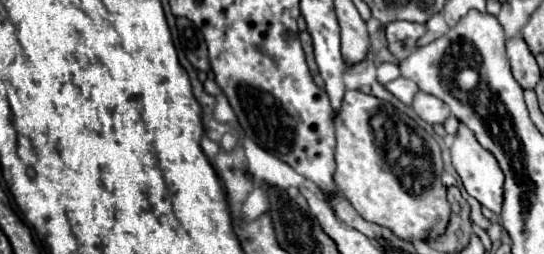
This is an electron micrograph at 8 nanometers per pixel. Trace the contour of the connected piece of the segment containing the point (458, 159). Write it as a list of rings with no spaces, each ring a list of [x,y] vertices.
[[[459,125],[459,133],[451,145],[451,159],[453,159],[453,167],[459,173],[467,193],[473,195],[483,207],[491,209],[493,213],[501,213],[505,175],[503,175],[497,159],[487,149],[483,149],[479,145],[479,141],[475,139],[475,135],[471,135],[471,131],[467,131],[467,127],[463,127],[463,125]]]

